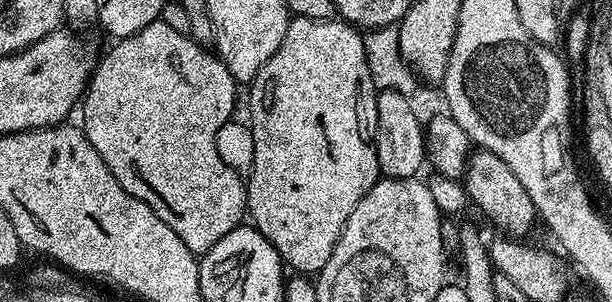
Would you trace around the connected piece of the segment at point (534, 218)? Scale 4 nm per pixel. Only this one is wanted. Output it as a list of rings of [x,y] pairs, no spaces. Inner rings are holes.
[[[477,148],[469,156],[462,178],[464,190],[468,192],[468,200],[473,206],[477,205],[494,224],[500,228],[501,234],[513,239],[523,238],[523,233],[531,231],[538,225],[538,214],[530,195],[526,195],[526,187],[518,183],[518,175],[498,159],[490,151]]]

